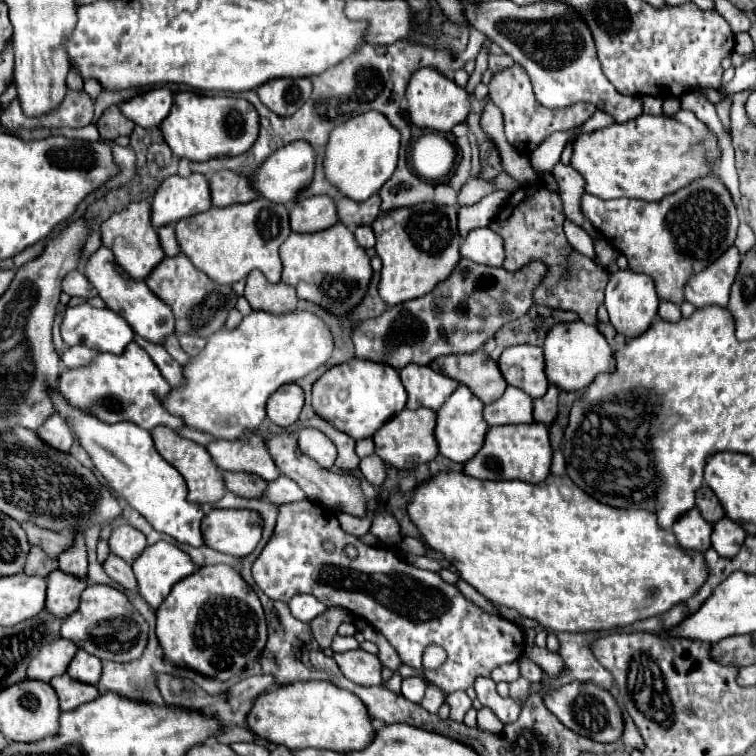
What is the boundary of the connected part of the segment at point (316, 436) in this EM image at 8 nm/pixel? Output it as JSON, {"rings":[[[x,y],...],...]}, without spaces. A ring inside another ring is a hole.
{"rings":[[[304,427],[298,437],[298,445],[302,453],[312,457],[320,467],[330,469],[336,459],[336,445],[320,431],[314,427]]]}

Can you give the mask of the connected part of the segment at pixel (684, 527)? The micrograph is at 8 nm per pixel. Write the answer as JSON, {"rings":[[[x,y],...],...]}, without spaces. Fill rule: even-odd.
{"rings":[[[690,509],[684,513],[674,525],[672,533],[678,539],[678,545],[682,549],[694,549],[694,551],[706,551],[710,547],[710,533],[712,525],[704,521],[704,517],[698,513],[698,509]]]}

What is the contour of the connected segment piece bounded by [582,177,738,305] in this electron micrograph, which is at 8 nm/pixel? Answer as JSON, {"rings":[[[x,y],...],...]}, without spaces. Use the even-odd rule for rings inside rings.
{"rings":[[[702,177],[690,183],[688,187],[664,197],[662,201],[638,201],[638,199],[612,199],[604,201],[590,193],[582,195],[582,213],[592,221],[594,229],[600,231],[606,241],[620,253],[628,257],[628,265],[636,273],[646,273],[654,279],[656,291],[660,299],[668,299],[674,303],[682,303],[682,289],[690,275],[706,269],[714,263],[728,247],[734,245],[736,229],[738,229],[738,211],[732,201],[730,191],[718,177]]]}

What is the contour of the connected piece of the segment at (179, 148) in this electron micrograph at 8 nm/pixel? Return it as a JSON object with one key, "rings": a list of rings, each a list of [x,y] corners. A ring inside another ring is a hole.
{"rings":[[[180,91],[174,95],[172,111],[162,121],[160,129],[170,149],[174,149],[174,155],[202,163],[216,157],[246,153],[258,137],[258,113],[246,99],[224,95],[206,97],[192,91]]]}

